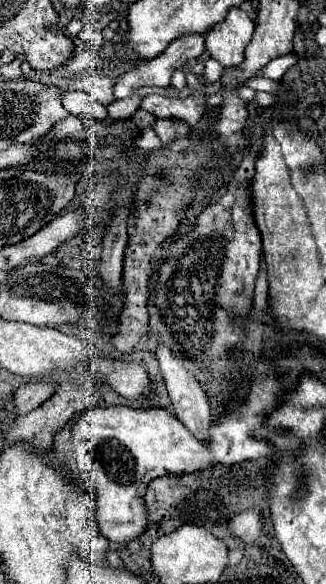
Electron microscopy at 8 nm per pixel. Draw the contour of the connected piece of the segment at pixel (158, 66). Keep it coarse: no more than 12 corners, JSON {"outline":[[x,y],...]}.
{"outline":[[206,35],[172,41],[154,61],[118,75],[114,99],[136,87],[168,87],[204,51]]}

